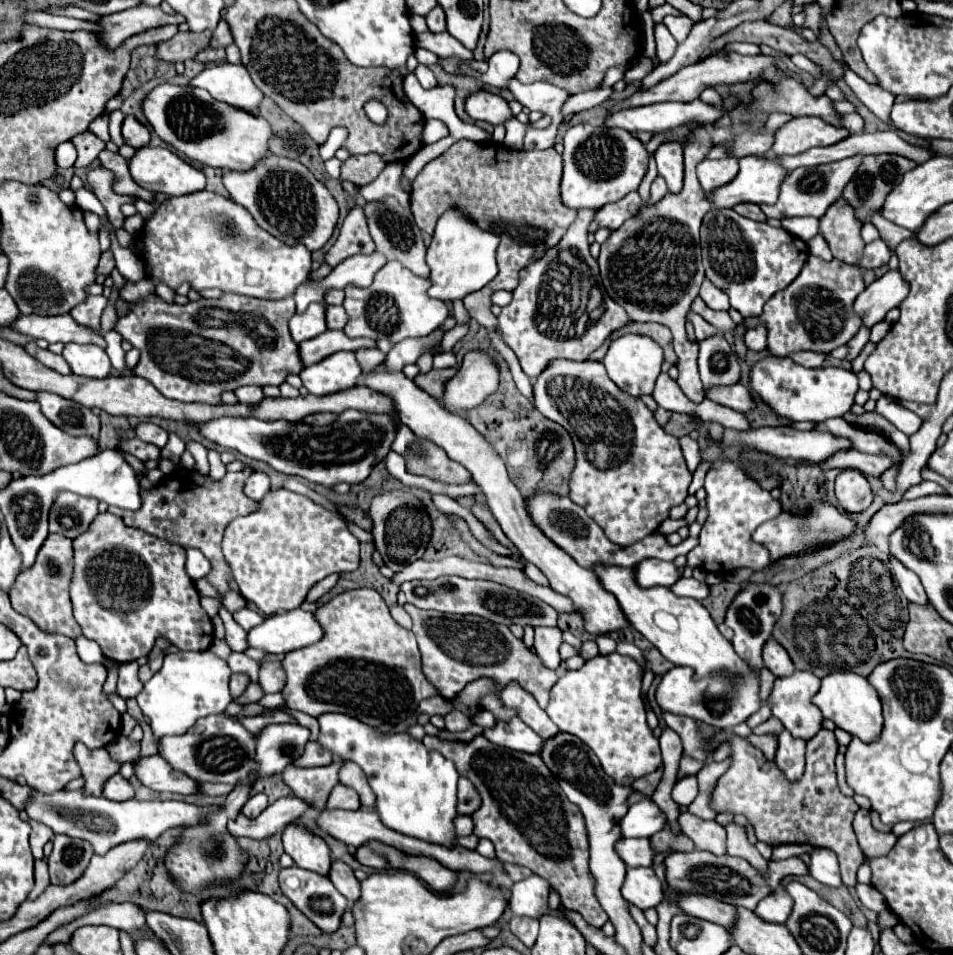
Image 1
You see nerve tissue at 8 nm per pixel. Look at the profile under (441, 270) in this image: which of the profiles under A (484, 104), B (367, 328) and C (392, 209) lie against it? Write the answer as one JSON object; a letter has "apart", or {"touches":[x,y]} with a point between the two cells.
{"A":"apart","B":{"touches":[431,296]},"C":{"touches":[426,263]}}

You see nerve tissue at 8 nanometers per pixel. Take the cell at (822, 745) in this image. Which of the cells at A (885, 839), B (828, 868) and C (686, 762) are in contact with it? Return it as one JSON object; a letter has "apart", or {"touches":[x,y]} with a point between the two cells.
{"A":{"touches":[856,837]},"B":{"touches":[837,861]},"C":{"touches":[693,757]}}

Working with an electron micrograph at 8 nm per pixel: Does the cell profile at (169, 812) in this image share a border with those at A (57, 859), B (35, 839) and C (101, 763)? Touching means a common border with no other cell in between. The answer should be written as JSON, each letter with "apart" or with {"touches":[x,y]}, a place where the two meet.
{"A":{"touches":[78,839]},"B":{"touches":[39,822]},"C":{"touches":[91,793]}}

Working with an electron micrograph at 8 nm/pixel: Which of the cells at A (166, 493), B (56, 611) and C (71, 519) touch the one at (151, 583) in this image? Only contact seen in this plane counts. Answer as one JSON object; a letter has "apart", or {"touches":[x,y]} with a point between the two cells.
{"A":{"touches":[144,531]},"B":{"touches":[69,592]},"C":{"touches":[87,528]}}

